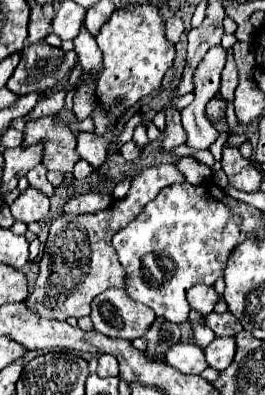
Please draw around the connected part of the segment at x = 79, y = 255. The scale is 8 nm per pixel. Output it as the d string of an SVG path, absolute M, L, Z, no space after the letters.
M159 165L151 169L143 169L131 183L131 189L125 199L115 201L109 209L91 213L91 215L61 215L49 227L49 239L43 249L41 271L31 295L25 299L25 305L31 311L45 319L67 321L69 317L85 317L89 315L91 301L111 287L123 287L123 269L117 261L117 253L111 247L111 239L121 227L129 225L145 205L157 197L157 193L173 183L181 183L183 175L175 169L175 165Z

